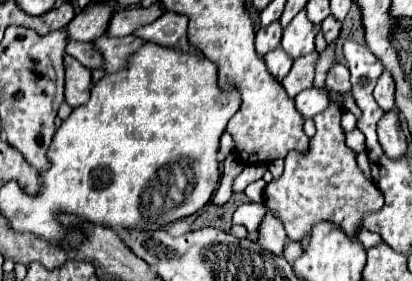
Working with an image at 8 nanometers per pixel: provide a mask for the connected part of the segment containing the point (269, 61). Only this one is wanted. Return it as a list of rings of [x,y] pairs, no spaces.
[[[276,48],[276,50],[272,50],[270,54],[266,54],[264,60],[266,60],[266,66],[268,66],[270,74],[272,74],[278,82],[282,82],[284,76],[286,76],[286,74],[290,72],[290,68],[292,68],[292,58],[290,58],[288,54],[284,54],[282,48]]]

